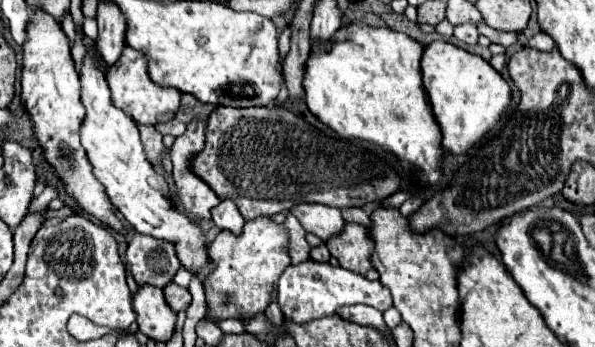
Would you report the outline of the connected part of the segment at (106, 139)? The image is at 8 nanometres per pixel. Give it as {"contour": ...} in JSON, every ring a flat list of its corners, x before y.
{"contour":[[92,44,92,50,86,52,80,68,82,104,86,108,86,116,80,126,80,140,94,168,94,176,102,182,112,204,124,214,124,218,136,228,136,232,172,242,184,268,196,272,204,280,206,274,212,270,212,262,206,254,208,246,204,242,202,228,194,224,184,212,178,212,172,206,168,182,146,160,136,122,130,118,130,114,114,106,106,76,98,66,96,54,96,44]]}

